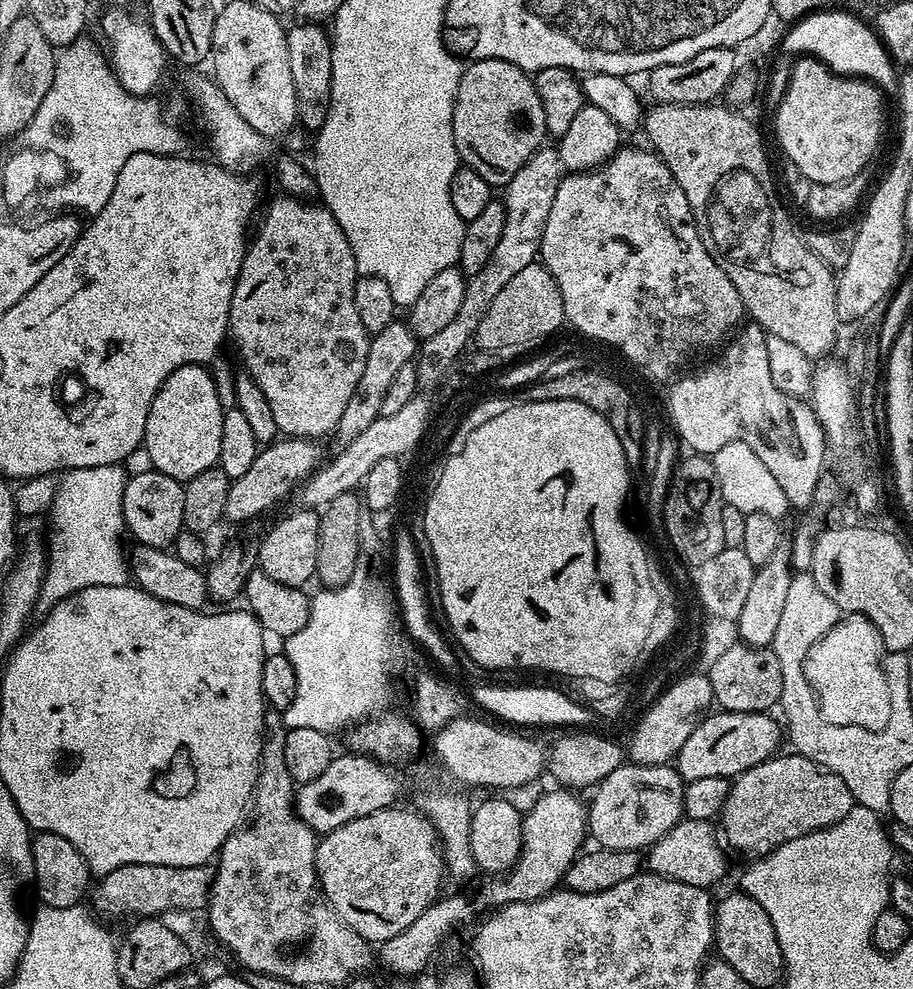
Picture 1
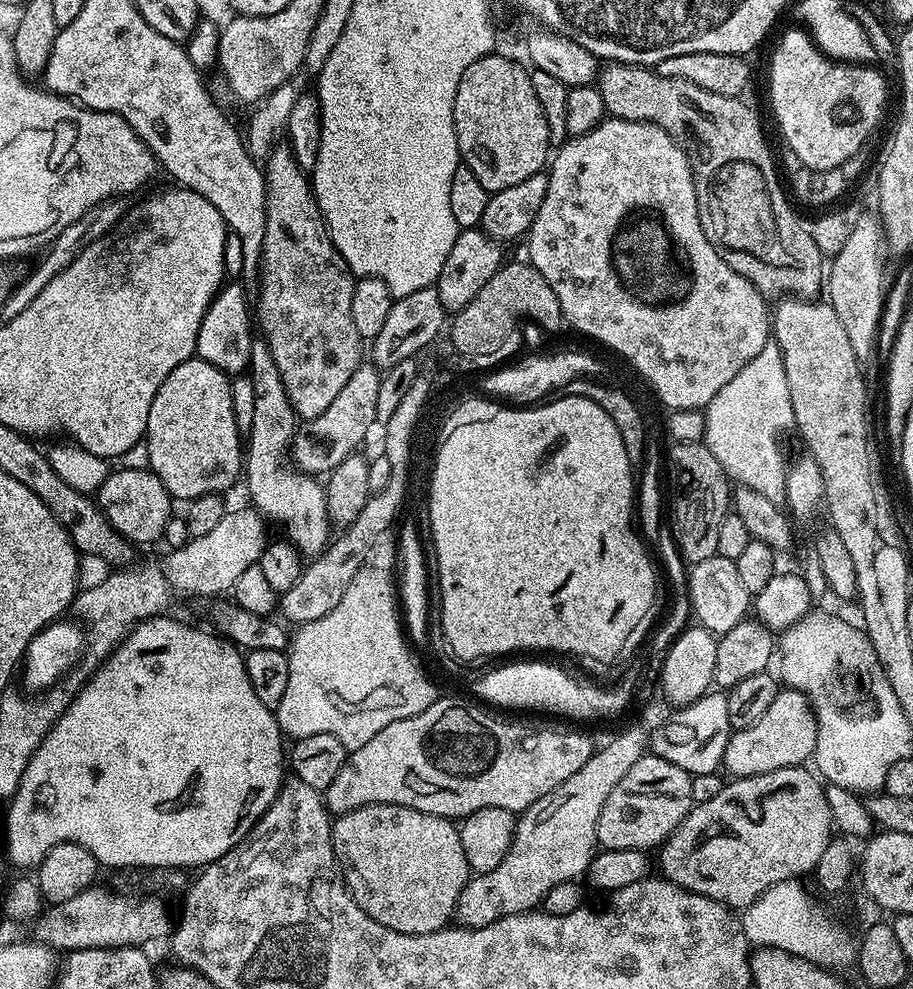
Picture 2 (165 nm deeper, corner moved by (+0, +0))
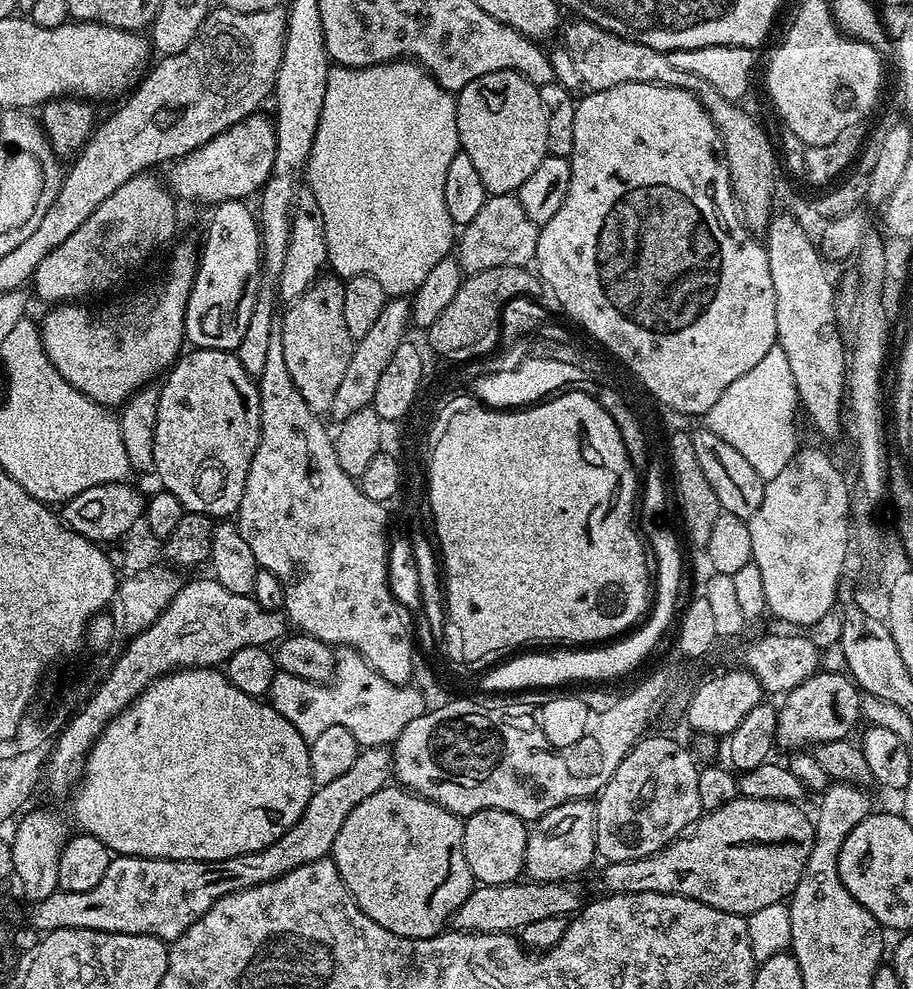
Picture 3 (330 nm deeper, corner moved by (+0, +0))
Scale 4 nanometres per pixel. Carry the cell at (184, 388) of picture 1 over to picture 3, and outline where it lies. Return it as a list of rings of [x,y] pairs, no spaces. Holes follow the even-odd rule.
[[[192,348],[185,351],[176,363],[168,369],[163,380],[164,385],[159,385],[158,388],[160,393],[158,422],[154,426],[155,479],[160,479],[159,487],[163,491],[174,494],[174,498],[178,498],[178,502],[182,502],[182,506],[187,511],[201,512],[213,518],[231,517],[240,508],[242,490],[246,490],[246,474],[250,474],[250,462],[254,458],[254,450],[258,446],[258,438],[260,437],[260,389],[257,381],[250,374],[246,374],[246,370],[242,370],[242,362],[238,362],[235,351],[223,352],[213,348]]]

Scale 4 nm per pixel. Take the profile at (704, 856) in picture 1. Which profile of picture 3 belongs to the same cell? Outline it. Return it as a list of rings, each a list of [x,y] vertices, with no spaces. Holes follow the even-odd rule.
[[[555,880],[549,884],[539,882],[517,882],[515,884],[481,884],[473,887],[470,898],[458,906],[454,917],[457,932],[495,932],[519,933],[521,928],[530,926],[530,922],[539,922],[541,918],[569,918],[584,909],[586,897],[576,882]]]

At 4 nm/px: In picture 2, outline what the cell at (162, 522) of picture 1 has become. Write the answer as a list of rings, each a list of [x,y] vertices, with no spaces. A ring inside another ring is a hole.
[[[117,467],[109,471],[94,499],[104,512],[104,517],[112,523],[113,530],[136,546],[159,541],[166,522],[174,515],[173,497],[168,495],[166,486],[162,486],[162,482],[148,468],[130,470]]]

